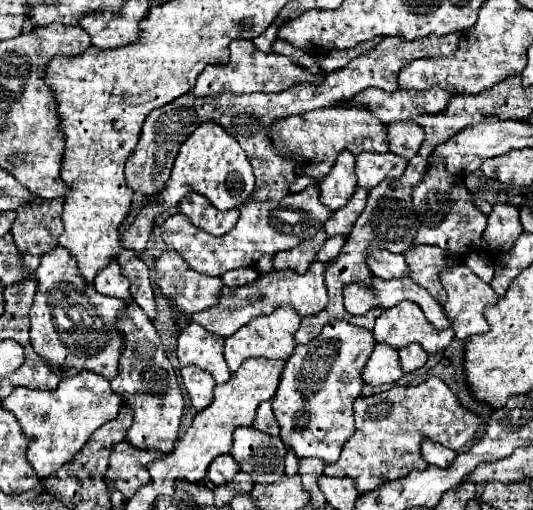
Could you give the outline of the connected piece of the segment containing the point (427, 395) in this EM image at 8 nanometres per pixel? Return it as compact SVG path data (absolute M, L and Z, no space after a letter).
M436 376L418 386L394 386L368 398L356 398L354 420L356 432L344 444L338 462L328 464L324 474L354 478L360 494L376 490L382 480L398 480L410 470L426 470L428 462L420 450L424 440L434 440L460 452L476 440L482 426L482 418L462 406L450 386Z

